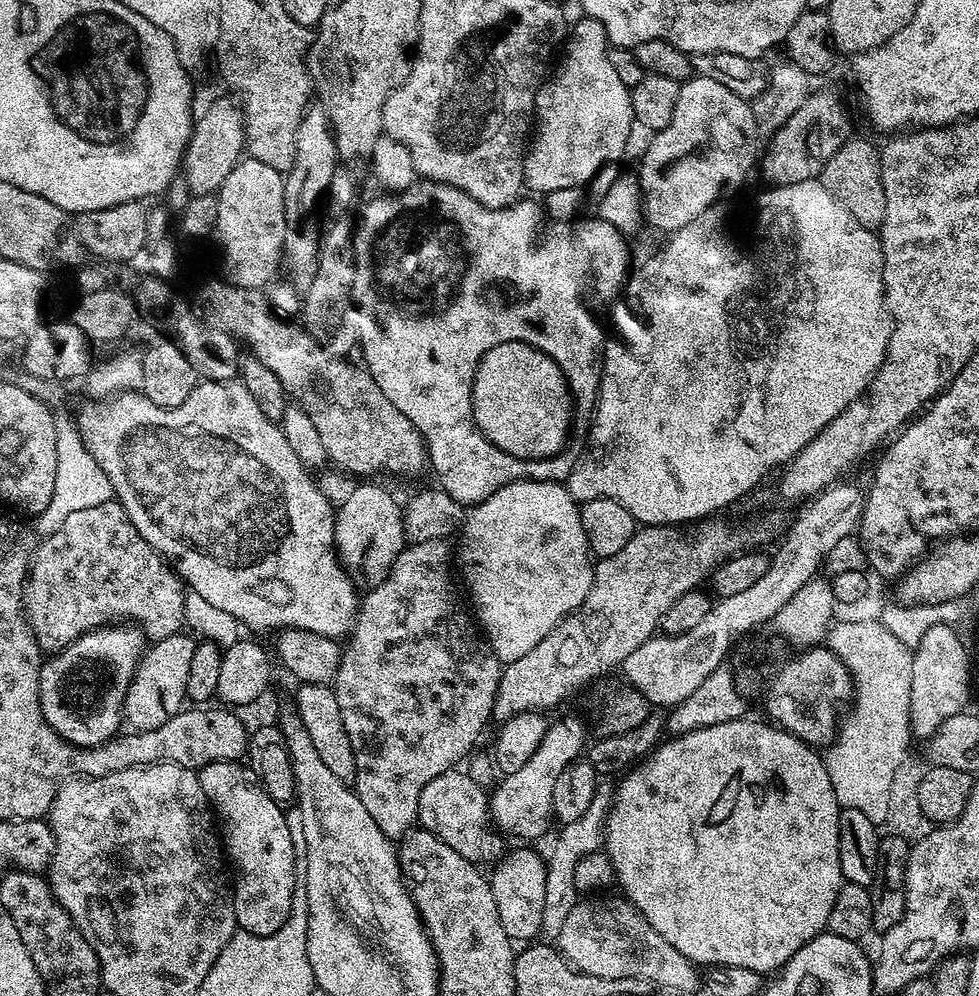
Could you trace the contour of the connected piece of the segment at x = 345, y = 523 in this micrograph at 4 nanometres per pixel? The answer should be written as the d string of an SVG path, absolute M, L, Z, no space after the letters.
M360 482L335 509L333 544L340 563L357 585L373 588L390 574L396 559L406 547L404 509L386 489L376 482Z

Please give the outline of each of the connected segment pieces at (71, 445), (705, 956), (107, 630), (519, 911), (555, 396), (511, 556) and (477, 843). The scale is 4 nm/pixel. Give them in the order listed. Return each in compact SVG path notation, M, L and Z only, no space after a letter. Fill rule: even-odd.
M61 427L56 434L58 442L58 474L54 474L54 494L50 498L50 506L35 517L34 528L41 537L54 534L70 514L77 510L87 510L89 506L102 506L102 502L113 499L110 478L98 466L96 459L88 453L88 447L75 427Z
M741 718L739 720L731 720L730 722L722 722L718 726L706 726L696 731L690 731L686 735L673 737L671 740L661 743L642 763L638 764L628 775L623 777L624 782L617 786L613 803L605 817L604 842L603 851L606 853L608 860L612 863L612 873L615 883L620 884L623 899L628 900L640 915L646 918L646 922L650 926L654 926L654 930L658 930L658 934L662 934L662 938L666 938L666 942L670 942L670 946L674 946L674 950L678 950L678 954L682 954L686 959L691 960L697 966L742 966L746 970L754 970L761 974L772 974L783 968L784 963L796 953L799 948L806 946L806 942L810 942L821 932L825 931L828 926L830 912L834 909L835 900L838 898L840 887L842 885L842 877L840 875L840 859L838 858L838 818L840 817L840 803L834 794L834 786L830 782L830 774L828 773L828 765L825 757L821 755L817 749L810 744L803 744L797 736L792 736L785 732L783 728L771 723L763 724L760 720L748 720L749 718Z
M124 622L119 626L105 626L87 632L70 646L45 659L40 669L40 705L49 726L77 748L98 748L112 739L121 731L124 699L145 652L144 633L135 623ZM95 660L108 664L108 676L98 677L96 688L91 688L84 684L84 680L91 678L92 668L88 664Z
M520 847L524 848L518 849L517 852L509 851L491 869L493 872L490 872L490 883L494 902L498 906L498 918L502 918L502 930L506 930L513 942L532 942L541 935L542 910L546 910L546 882L549 870L543 855L540 857L538 853L531 852L528 849L531 847Z
M502 342L480 359L472 383L472 420L498 450L519 460L547 460L564 451L574 428L574 401L560 367L526 342Z
M515 480L502 486L502 490L475 505L469 512L472 513L468 521L466 516L458 536L458 572L464 575L464 584L472 595L471 607L475 619L492 647L492 653L499 658L501 665L518 662L518 658L526 658L526 654L530 654L530 650L534 650L534 646L538 646L538 642L542 642L554 626L561 624L573 610L582 606L586 594L590 594L596 570L586 530L582 530L580 505L563 483L554 480Z
M453 770L438 774L438 778L430 778L430 782L422 786L422 794L418 794L416 818L419 827L442 838L442 842L446 842L450 850L458 850L458 854L462 854L462 858L466 858L471 864L491 865L505 855L505 837L490 823L489 793L481 784L474 782L467 771Z

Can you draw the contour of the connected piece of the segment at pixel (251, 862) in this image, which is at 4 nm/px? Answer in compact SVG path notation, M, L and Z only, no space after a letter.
M234 760L210 762L206 767L199 769L198 775L209 805L218 817L227 859L231 867L232 864L236 867L237 880L235 876L232 894L236 923L243 931L255 936L274 934L282 926L282 922L290 918L291 899L294 898L294 847L290 833L286 830L285 809L266 794L263 786L256 781L252 769L243 763Z

